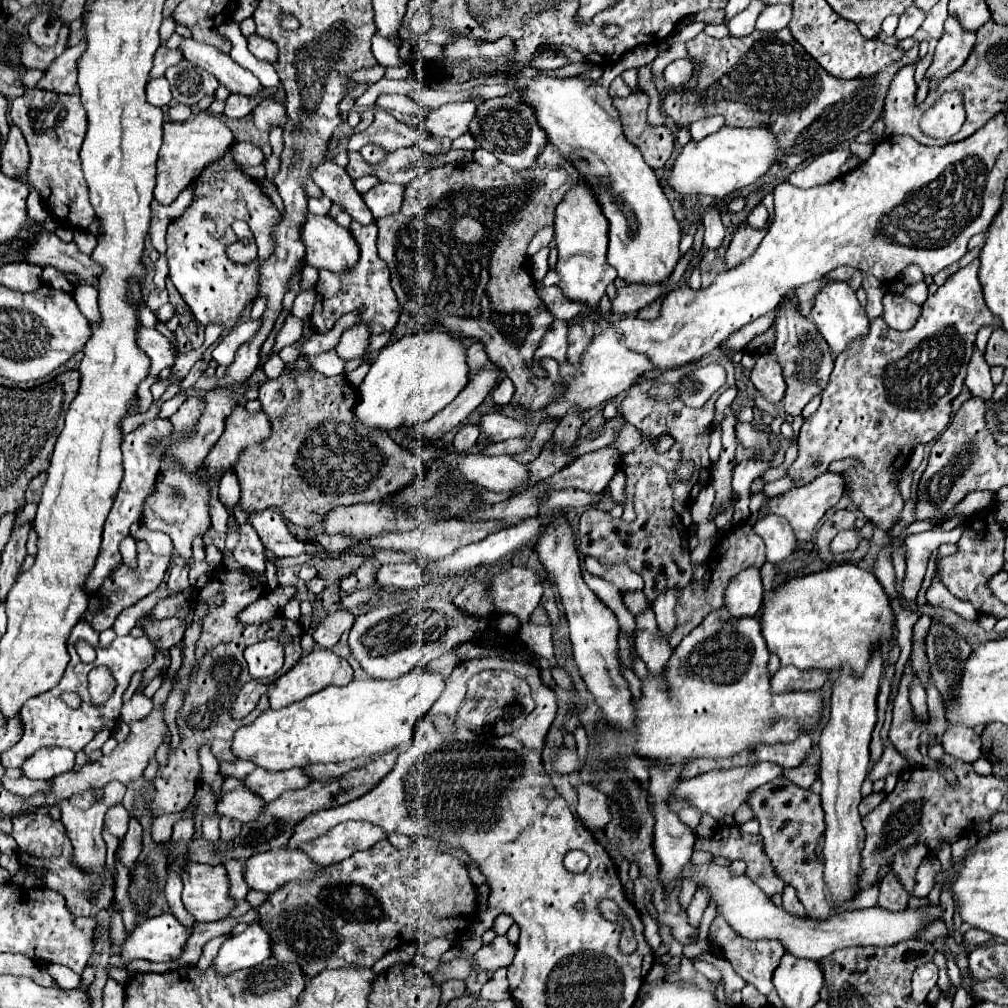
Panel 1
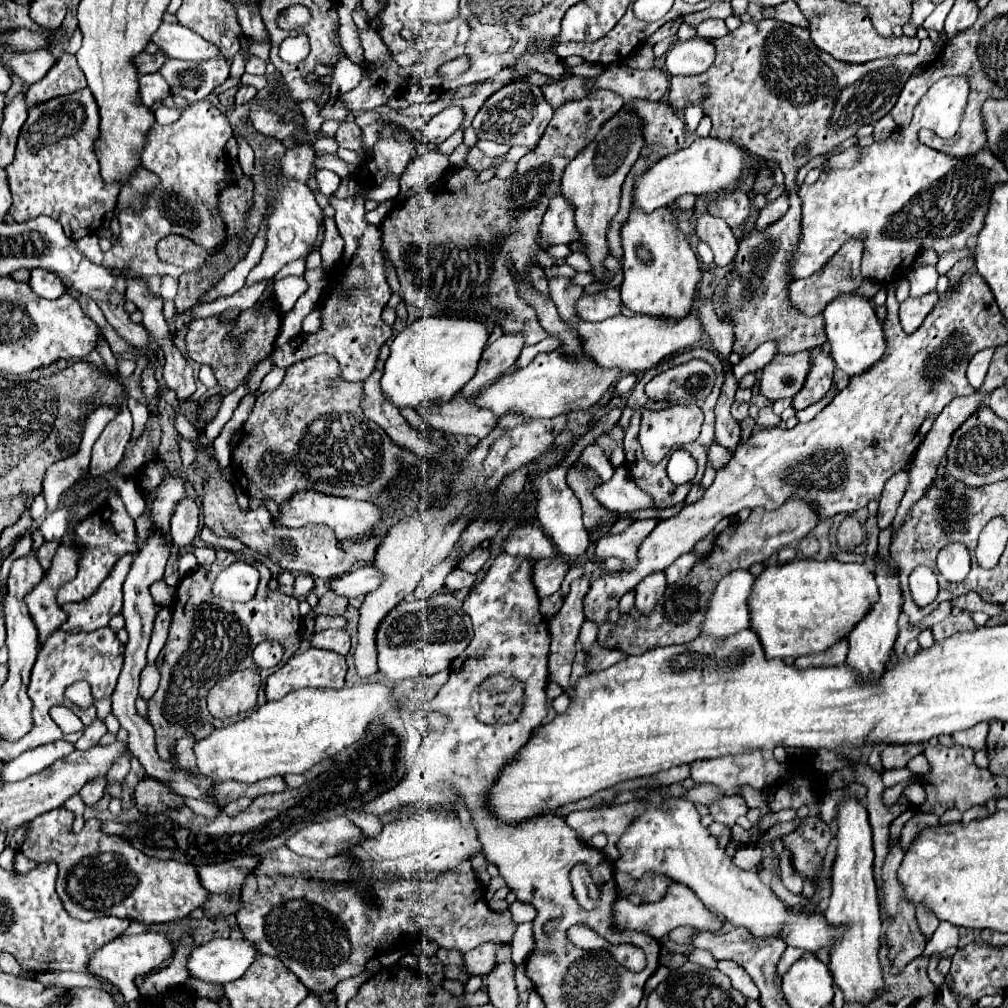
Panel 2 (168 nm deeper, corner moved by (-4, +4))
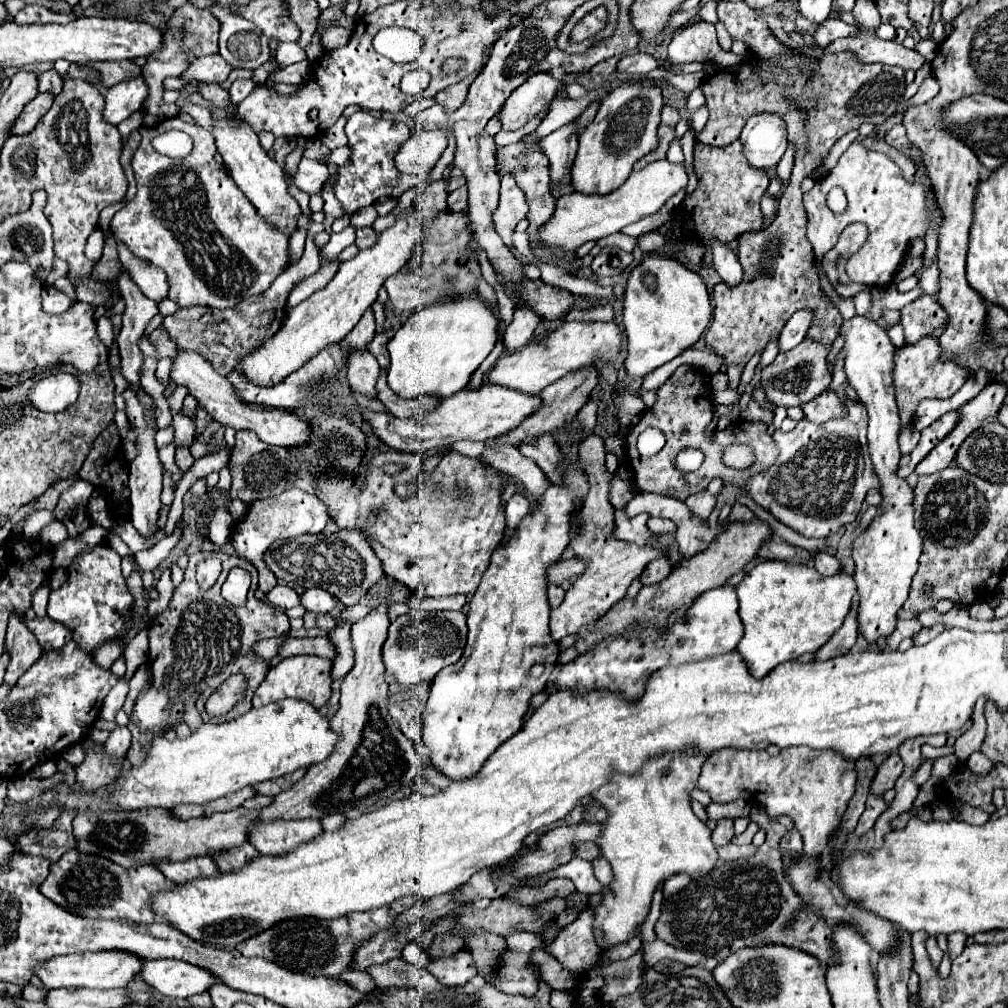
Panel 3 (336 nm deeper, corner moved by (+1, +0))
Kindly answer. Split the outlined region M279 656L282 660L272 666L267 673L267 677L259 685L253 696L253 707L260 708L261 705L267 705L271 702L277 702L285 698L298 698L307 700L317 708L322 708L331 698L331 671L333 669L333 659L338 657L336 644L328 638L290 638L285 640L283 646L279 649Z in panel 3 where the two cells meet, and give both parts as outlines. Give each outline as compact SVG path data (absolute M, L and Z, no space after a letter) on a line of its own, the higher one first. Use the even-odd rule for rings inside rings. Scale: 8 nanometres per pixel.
M328 635L314 638L289 637L279 649L279 656L281 658L288 658L298 655L321 656L323 658L330 658L333 661L334 658L338 657L338 650L336 644L333 644Z
M298 655L282 660L272 666L267 673L267 677L261 685L259 685L253 696L253 707L260 708L261 705L267 705L271 702L277 702L285 698L298 698L300 700L307 700L317 708L322 708L327 704L331 698L331 671L333 669L333 662L330 658L323 658L314 655Z

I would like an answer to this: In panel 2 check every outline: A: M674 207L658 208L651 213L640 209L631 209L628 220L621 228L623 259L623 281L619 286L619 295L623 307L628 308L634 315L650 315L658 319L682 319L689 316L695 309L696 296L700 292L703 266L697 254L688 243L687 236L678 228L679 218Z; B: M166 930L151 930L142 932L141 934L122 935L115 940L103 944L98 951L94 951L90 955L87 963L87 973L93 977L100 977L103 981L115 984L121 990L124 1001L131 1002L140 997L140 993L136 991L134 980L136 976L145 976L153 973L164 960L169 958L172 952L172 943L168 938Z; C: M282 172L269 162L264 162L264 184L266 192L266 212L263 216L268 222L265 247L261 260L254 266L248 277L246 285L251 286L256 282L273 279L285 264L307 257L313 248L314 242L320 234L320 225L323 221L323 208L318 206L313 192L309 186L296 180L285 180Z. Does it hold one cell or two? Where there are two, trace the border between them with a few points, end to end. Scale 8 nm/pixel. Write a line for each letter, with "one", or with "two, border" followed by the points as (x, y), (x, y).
A: one
B: one
C: one

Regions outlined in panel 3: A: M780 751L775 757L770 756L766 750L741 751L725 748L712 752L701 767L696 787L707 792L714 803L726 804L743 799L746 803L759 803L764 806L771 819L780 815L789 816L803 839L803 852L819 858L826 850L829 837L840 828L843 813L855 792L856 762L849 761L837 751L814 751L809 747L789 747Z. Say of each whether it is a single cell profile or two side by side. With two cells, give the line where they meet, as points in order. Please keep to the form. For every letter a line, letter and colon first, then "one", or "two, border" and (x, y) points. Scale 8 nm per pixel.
A: one

